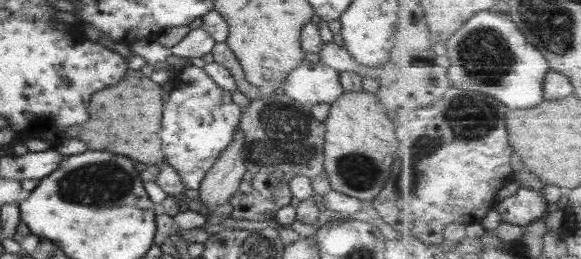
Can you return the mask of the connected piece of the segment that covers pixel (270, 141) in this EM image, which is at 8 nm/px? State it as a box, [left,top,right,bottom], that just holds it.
[228,94,325,220]

